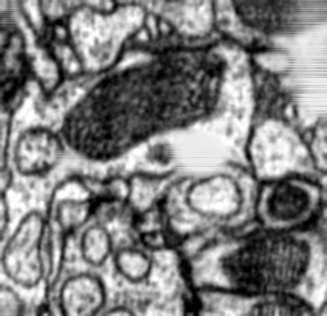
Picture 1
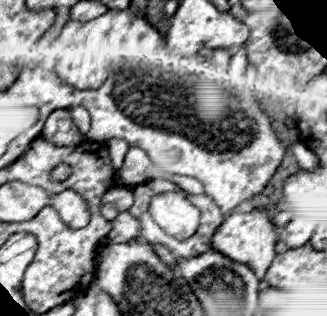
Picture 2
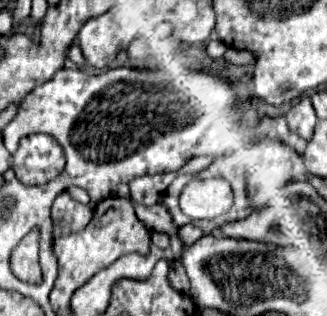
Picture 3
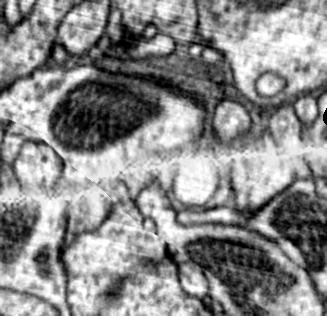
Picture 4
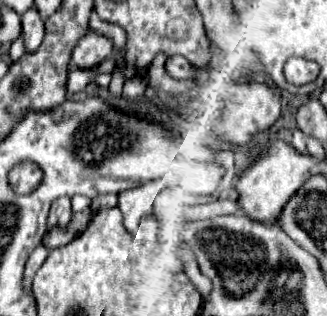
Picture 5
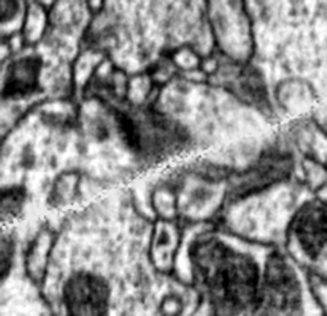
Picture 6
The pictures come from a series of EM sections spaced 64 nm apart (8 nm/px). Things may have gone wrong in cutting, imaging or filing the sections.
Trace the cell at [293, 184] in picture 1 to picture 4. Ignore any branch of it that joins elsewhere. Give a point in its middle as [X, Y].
[305, 227]

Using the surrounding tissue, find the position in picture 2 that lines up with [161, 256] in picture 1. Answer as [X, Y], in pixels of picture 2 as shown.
[99, 227]

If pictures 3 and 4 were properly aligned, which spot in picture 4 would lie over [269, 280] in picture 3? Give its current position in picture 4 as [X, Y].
[262, 268]

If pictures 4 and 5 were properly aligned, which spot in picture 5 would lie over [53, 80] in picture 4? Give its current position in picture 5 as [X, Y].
[63, 103]

